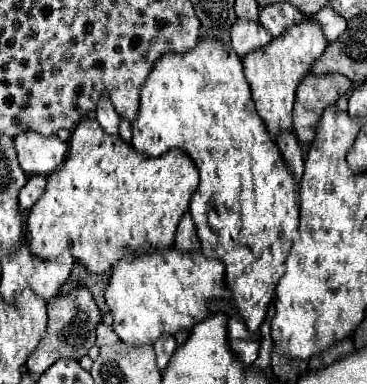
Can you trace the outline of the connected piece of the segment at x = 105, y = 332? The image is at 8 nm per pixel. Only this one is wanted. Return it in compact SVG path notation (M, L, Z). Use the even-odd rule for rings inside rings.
M100 323L96 327L96 345L102 347L102 345L112 345L118 341L118 335L112 331L112 327L106 327L104 323Z

